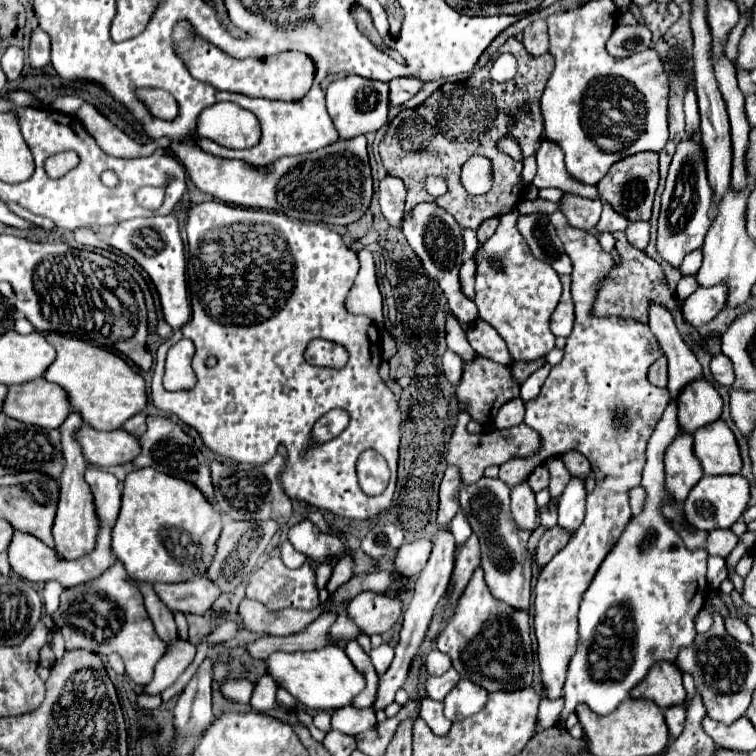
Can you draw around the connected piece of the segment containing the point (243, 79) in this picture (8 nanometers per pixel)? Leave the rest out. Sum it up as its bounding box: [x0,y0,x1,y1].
[174,20,314,100]

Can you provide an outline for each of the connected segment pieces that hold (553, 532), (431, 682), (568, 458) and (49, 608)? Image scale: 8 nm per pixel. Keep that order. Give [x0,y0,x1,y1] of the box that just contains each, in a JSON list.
[[536,526,570,568],[426,668,460,700],[562,452,590,478],[44,584,62,614]]

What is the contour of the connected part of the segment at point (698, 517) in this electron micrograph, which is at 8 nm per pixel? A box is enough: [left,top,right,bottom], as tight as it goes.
[686,474,750,530]

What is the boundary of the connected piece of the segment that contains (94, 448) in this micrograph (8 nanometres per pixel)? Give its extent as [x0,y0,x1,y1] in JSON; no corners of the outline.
[76,426,140,466]

